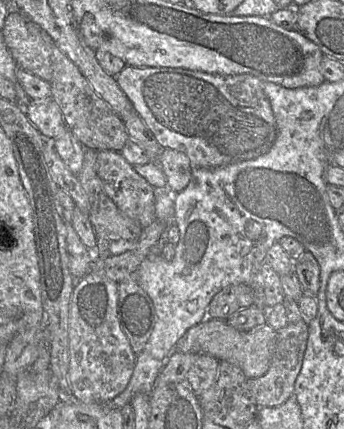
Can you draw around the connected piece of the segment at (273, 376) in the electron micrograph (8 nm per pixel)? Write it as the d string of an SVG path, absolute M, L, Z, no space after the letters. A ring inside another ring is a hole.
M300 319L277 332L275 351L268 371L261 377L247 379L249 389L259 408L280 406L294 394L295 381L301 370L306 351L308 328L309 323Z

